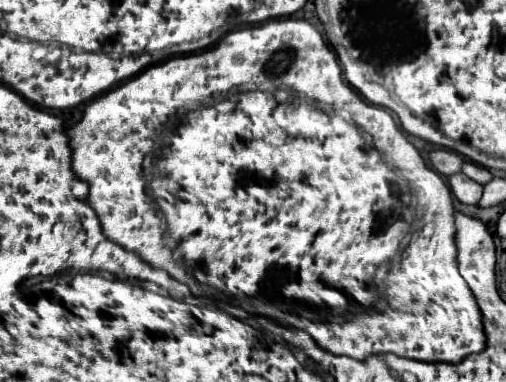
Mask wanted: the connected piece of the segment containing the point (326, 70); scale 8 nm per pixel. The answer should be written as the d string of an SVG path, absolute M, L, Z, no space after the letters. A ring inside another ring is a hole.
M285 17L285 18L278 18L278 19L269 19L269 21L265 21L265 23L259 23L259 25L252 25L252 26L247 26L247 27L245 27L245 28L243 28L243 29L240 29L240 30L238 30L238 31L236 31L236 32L235 32L235 31L234 31L234 32L231 32L231 33L229 33L229 35L226 35L226 36L225 36L225 37L223 37L223 39L221 39L221 41L219 41L219 43L217 43L217 45L215 45L215 47L209 47L209 49L205 49L205 51L201 51L201 53L193 53L193 55L181 55L181 57L173 57L173 59L169 59L169 61L165 61L165 63L159 63L159 65L153 65L153 67L147 67L147 69L145 69L145 71L141 71L141 75L137 75L137 77L133 77L133 79L129 79L129 81L125 81L125 83L123 83L123 85L119 85L119 87L117 87L117 89L113 89L113 91L109 91L109 93L105 93L105 95L101 95L101 97L99 97L99 99L95 99L95 101L91 101L91 103L89 103L89 105L87 105L87 109L85 109L85 115L83 115L83 119L81 119L81 121L79 121L79 123L77 123L77 125L81 125L81 129L75 129L75 131L69 131L69 139L71 139L71 149L73 149L73 171L75 171L75 173L77 173L77 175L79 175L79 179L85 179L85 181L87 181L87 183L89 183L89 203L91 203L91 207L93 207L93 209L95 209L95 211L97 211L97 215L99 215L99 219L101 219L101 227L103 227L103 233L105 233L105 235L107 235L107 237L109 237L109 239L113 239L113 241L115 241L115 243L119 243L119 245L121 245L121 247L125 247L125 249L133 249L133 251L135 251L135 253L137 253L137 255L141 255L141 257L143 257L143 259L145 259L145 261L147 261L147 263L151 263L151 265L153 265L153 267L157 267L157 269L165 269L165 271L169 271L169 275L171 275L171 277L175 277L175 279L177 279L177 280L178 280L178 281L181 281L181 282L182 282L182 283L184 283L184 282L185 282L185 283L186 283L186 284L187 284L187 285L188 285L188 286L189 286L189 288L190 288L190 292L191 292L191 294L192 294L192 295L193 295L193 296L195 296L195 297L198 297L198 298L203 298L203 297L204 297L204 296L205 296L205 297L207 297L207 294L208 294L208 295L211 295L211 291L212 291L212 290L211 290L211 288L210 288L210 287L208 287L208 285L211 285L211 287L215 287L215 289L221 289L221 291L225 291L225 293L227 293L227 295L229 295L229 297L241 297L241 295L261 295L261 293L269 293L269 295L277 295L277 291L279 291L279 293L281 293L281 289L283 289L283 283L287 283L287 281L297 281L297 283L299 283L299 285L301 285L301 287L299 287L299 293L297 293L297 295L295 295L295 297L297 297L297 299L301 299L301 301L307 301L307 303L325 303L325 305L327 305L327 307L329 307L329 309L331 309L331 313L335 313L335 315L341 315L341 313L345 313L345 311L349 311L349 307L351 307L351 311L349 311L349 313L363 313L363 311L367 311L367 309L369 309L369 307L373 307L373 303L375 303L375 299L377 299L377 291L375 291L375 289L373 289L373 287L371 287L371 281L373 281L373 280L374 280L374 277L375 277L375 274L376 274L376 270L377 270L377 269L379 269L379 267L382 267L382 266L383 266L383 265L384 265L384 266L386 266L386 268L387 268L387 269L388 269L388 273L387 273L387 281L385 281L385 295L381 295L381 299L379 299L379 303L377 303L377 305L379 305L379 307L377 307L377 309L373 309L373 311L371 311L371 313L363 313L363 315L355 315L355 317L349 317L349 319L329 319L329 321L325 321L325 319L305 319L305 317L301 317L301 315L297 315L297 313L293 313L293 311L287 311L287 309L283 309L283 307L281 307L281 303L271 303L271 301L269 301L269 303L267 303L267 301L265 301L265 303L259 303L259 313L267 313L267 315L271 315L271 319L275 319L275 321L279 321L279 323L281 323L281 325L293 325L293 327L299 327L299 329L305 329L305 331L309 331L309 333L311 333L311 335L313 335L313 339L315 339L315 341L317 341L317 345L319 345L319 347L323 347L323 349L327 349L327 351L331 351L331 353L335 353L335 355L349 355L349 357L353 357L353 359L365 359L365 357L369 357L369 355L373 355L373 353L397 353L397 355L401 355L401 357L409 357L409 359L417 359L417 361L447 361L447 363L459 363L459 361L463 361L463 359L465 359L465 355L471 355L471 353L479 353L479 351L483 351L483 349L485 349L485 333L483 333L483 323L481 323L481 313L479 313L479 307L477 307L477 303L475 303L475 297L473 297L473 293L471 293L471 289L469 289L469 285L467 285L467 283L465 283L465 279L463 279L463 277L461 277L461 275L459 275L459 267L457 267L457 261L455 261L455 259L457 259L457 247L455 247L455 225L453 225L453 211L455 211L455 209L453 209L453 201L451 201L451 193L449 193L449 189L447 189L447 185L445 185L445 181L443 181L443 179L441 179L441 175L437 175L437 171L433 171L433 169L431 169L431 167L429 167L429 165L427 165L427 163L425 163L425 161L423 161L423 157L421 157L421 155L419 155L419 151L417 151L417 149L415 149L415 146L414 146L414 145L413 145L413 144L412 144L412 143L411 143L411 142L409 142L409 141L408 141L408 140L407 140L407 137L406 137L406 135L411 135L411 133L407 133L407 131L405 131L405 129L403 129L403 125L401 125L401 119L399 119L399 115L397 115L397 113L395 113L395 111L393 111L393 109L389 109L389 107L381 107L381 105L373 105L373 104L372 104L372 103L370 103L370 102L368 102L368 101L367 101L367 100L364 100L364 99L362 99L362 98L361 98L361 97L360 97L360 96L359 96L359 95L357 95L357 90L355 90L355 89L354 89L354 88L352 88L352 87L350 87L350 86L349 86L349 83L345 83L345 81L343 81L343 73L341 73L341 65L339 65L339 59L337 59L337 55L335 55L335 53L333 53L333 51L331 51L331 49L329 49L329 45L327 45L327 43L325 43L325 41L323 41L323 37L321 37L321 33L319 33L319 31L317 31L317 29L315 29L315 27L314 27L314 26L313 26L313 25L312 25L312 24L311 24L311 23L310 23L310 22L309 22L309 21L308 21L308 20L306 20L306 21L305 21L305 19L296 19L296 18L292 18L292 17ZM281 87L291 87L291 89L295 89L295 91L299 91L299 93L301 93L301 95L303 95L303 97L305 97L305 99L303 99L303 97L301 97L301 95L297 95L297 93L295 93L295 91L283 91L283 89L281 89ZM205 99L209 99L209 101L207 101L207 103L205 103L205 105L201 105L201 107L199 107L199 109L197 109L197 111L191 111L191 113L185 113L185 119L181 119L181 123L179 123L179 127L177 127L177 129L175 129L175 131L173 131L173 133L171 133L171 135L169 135L169 139L167 139L167 145L165 145L165 151L163 151L163 153L161 153L161 155L157 155L157 163L155 163L155 175L153 175L153 177L151 177L151 179L149 179L149 191L151 191L151 193L153 193L153 201L155 201L155 203L157 203L157 207L159 207L159 209L161 209L161 211L163 211L163 215L165 215L165 219L167 219L167 225L169 225L169 231L171 231L171 235L173 235L173 237L175 237L175 239L177 239L177 241L179 241L179 249L181 249L181 255L183 255L183 257L185 257L185 259L187 259L187 271L189 271L189 273L191 273L191 275L193 275L193 277L195 277L195 279L197 279L197 281L199 281L199 283L207 283L207 285L200 285L200 284L199 284L199 283L198 283L198 282L197 282L197 281L196 281L196 280L195 280L195 279L194 279L194 278L193 278L193 277L192 277L192 276L191 276L191 275L190 275L190 274L189 274L189 273L188 273L188 272L186 272L186 271L185 271L185 269L184 269L184 267L183 267L183 264L182 264L182 262L181 262L181 261L179 261L179 260L177 260L177 259L173 259L173 253L171 253L171 249L169 249L169 245L167 245L167 243L165 243L165 239L163 239L163 231L165 231L165 229L164 229L164 221L163 221L163 215L162 215L162 214L161 214L161 213L159 213L159 211L158 211L158 210L157 210L157 207L156 207L156 206L155 206L155 204L154 204L154 202L153 202L153 201L151 201L151 199L149 199L149 195L147 195L147 193L145 193L145 187L147 187L147 181L145 181L145 177L143 177L143 159L145 159L145 156L146 156L146 155L147 155L147 154L150 154L150 153L151 153L151 152L152 152L152 151L153 151L153 150L154 150L154 148L155 148L155 147L153 147L153 145L156 145L156 141L157 141L157 137L159 137L159 131L157 131L157 127L161 127L161 123L165 123L165 121L167 121L167 117L171 117L171 115L159 115L159 113L163 113L163 109L171 109L171 105L173 105L173 111L175 111L175 113L177 113L177 111L179 111L179 109L181 109L181 107L185 107L185 105L191 105L191 103L203 103L203 101L205 101ZM121 127L127 127L127 135L121 135Z

